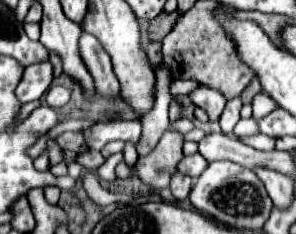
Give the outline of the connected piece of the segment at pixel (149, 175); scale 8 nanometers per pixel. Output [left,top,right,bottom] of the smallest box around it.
[134,130,184,190]

